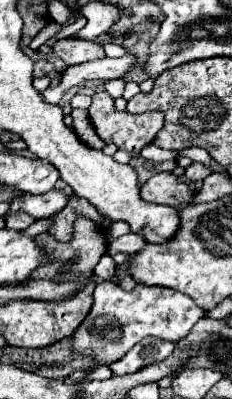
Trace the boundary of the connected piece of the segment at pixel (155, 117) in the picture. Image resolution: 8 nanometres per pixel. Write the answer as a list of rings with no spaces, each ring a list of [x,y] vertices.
[[[107,91],[93,95],[89,119],[105,143],[115,143],[119,149],[133,155],[139,155],[139,151],[149,145],[163,127],[163,115],[159,111],[141,115],[115,111],[113,99]]]

